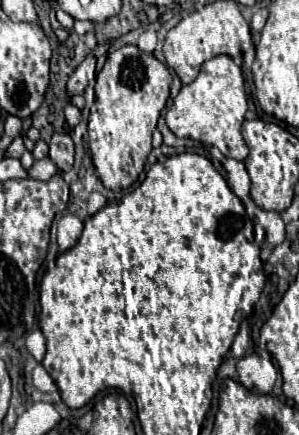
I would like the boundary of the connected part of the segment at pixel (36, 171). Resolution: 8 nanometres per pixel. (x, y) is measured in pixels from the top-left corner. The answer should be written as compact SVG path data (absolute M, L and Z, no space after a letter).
M45 157L45 159L37 159L37 161L33 163L33 167L31 167L27 173L29 173L31 179L37 179L37 181L49 181L49 179L57 173L57 169L55 169L53 161L51 161L49 157Z

